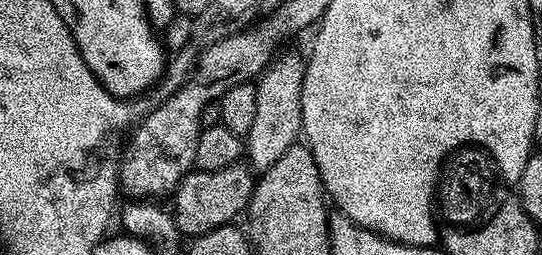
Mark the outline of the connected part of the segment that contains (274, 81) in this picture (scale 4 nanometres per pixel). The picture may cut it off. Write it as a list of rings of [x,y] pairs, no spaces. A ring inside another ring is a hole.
[[[297,54],[290,58],[274,57],[256,79],[255,121],[247,135],[247,162],[254,171],[263,172],[287,152],[287,148],[298,145],[302,137],[301,93],[305,79],[306,59]]]

